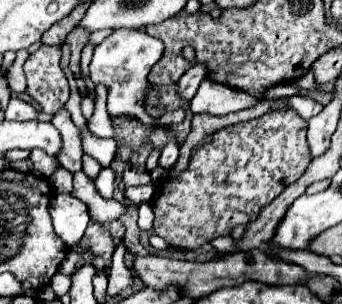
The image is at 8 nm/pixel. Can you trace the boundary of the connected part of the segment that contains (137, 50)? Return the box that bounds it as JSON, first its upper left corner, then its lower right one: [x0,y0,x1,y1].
[90,29,162,125]

